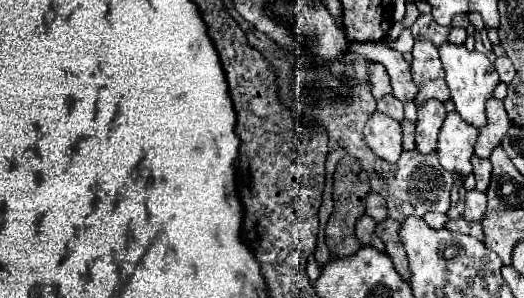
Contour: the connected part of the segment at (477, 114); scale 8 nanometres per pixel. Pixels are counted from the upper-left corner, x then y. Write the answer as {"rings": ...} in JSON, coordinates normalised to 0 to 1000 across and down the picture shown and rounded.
{"rings":[[[847,144],[840,151],[840,198],[851,238],[851,279],[863,305],[863,339],[870,346],[870,372],[889,399],[901,426],[920,433],[927,419],[927,339],[939,326],[943,292],[954,279],[950,238],[939,205],[916,171],[893,171],[885,151]]]}

